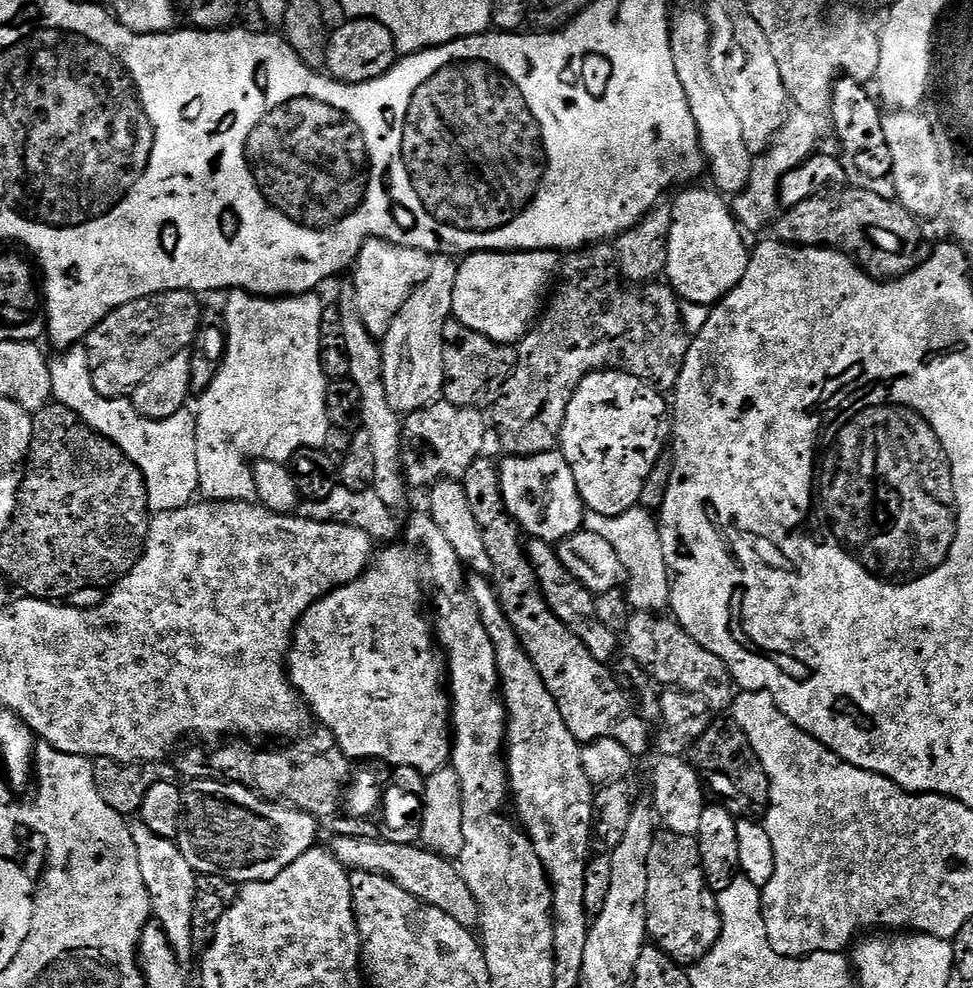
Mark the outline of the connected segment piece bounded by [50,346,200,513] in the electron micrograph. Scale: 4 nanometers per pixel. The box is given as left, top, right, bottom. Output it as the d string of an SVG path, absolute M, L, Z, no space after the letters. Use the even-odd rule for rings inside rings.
M73 347L57 356L60 357L56 361L53 359L50 364L55 403L65 404L74 410L85 424L114 441L131 458L144 476L149 509L153 513L169 512L193 503L200 486L193 413L185 410L165 420L147 420L132 409L131 399L100 396L98 390L94 390L83 347Z

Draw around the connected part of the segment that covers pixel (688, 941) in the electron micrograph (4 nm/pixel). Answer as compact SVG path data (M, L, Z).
M660 830L652 837L650 854L646 858L646 910L647 939L655 947L663 950L670 959L681 966L691 966L701 960L714 942L720 937L720 907L716 904L717 893L708 886L704 878L704 869L700 867L700 851L695 836L674 834L667 830Z

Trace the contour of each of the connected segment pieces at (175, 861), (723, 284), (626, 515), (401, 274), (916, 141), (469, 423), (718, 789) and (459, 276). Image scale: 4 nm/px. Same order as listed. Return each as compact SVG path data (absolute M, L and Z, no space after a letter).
M139 822L131 825L132 841L138 858L138 870L150 898L151 915L164 927L163 935L174 953L193 951L192 915L194 914L194 890L198 873L182 858L182 850L175 840L166 840L154 834L145 824Z
M705 188L686 190L670 204L671 224L664 274L669 287L683 301L712 306L742 280L750 252L725 197Z
M637 506L617 516L607 516L597 512L585 511L583 527L589 532L598 534L598 538L606 538L606 542L614 548L620 559L623 575L632 584L645 584L648 588L656 588L657 609L669 607L668 595L672 589L668 567L662 554L662 538L657 517L647 508Z
M371 239L364 242L351 269L353 272L350 292L354 297L360 321L371 336L383 338L390 330L390 322L394 322L406 298L410 298L410 294L423 282L426 274L430 274L431 265L429 253L417 248L398 246L388 240Z
M892 110L882 118L882 130L886 134L886 146L890 146L892 174L890 183L896 193L895 199L910 215L917 218L936 216L945 211L946 168L939 160L938 146L930 125L921 114L913 114L902 110Z
M443 398L437 399L435 402L426 405L424 408L420 408L417 412L409 412L403 417L402 427L400 430L400 467L404 470L404 479L413 489L424 488L436 483L438 480L445 478L463 478L466 474L466 470L470 470L470 466L478 459L481 459L482 453L480 452L484 448L484 424L486 428L486 416L479 408L463 408L462 406L454 406L448 400Z
M716 718L688 749L686 759L698 774L707 799L721 804L734 817L760 818L768 810L768 779L746 734L731 718Z
M536 248L532 252L473 252L465 255L456 269L452 316L462 326L494 342L519 345L541 311L542 297L553 283L561 259L559 251L547 248Z

